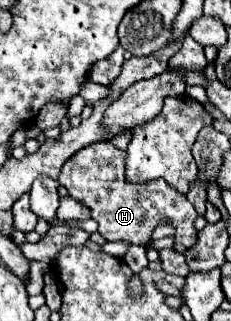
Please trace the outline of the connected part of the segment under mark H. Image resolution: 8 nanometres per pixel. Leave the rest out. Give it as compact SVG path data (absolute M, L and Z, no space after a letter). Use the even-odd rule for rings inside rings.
M108 141L92 143L80 149L68 163L64 163L58 183L64 185L70 197L82 201L90 207L92 219L98 223L98 233L106 241L128 241L134 245L146 245L150 241L152 229L164 219L174 221L176 243L186 249L196 243L198 231L194 229L194 219L198 213L186 195L180 195L174 187L164 183L164 179L150 181L146 185L124 183L124 151L116 149Z

